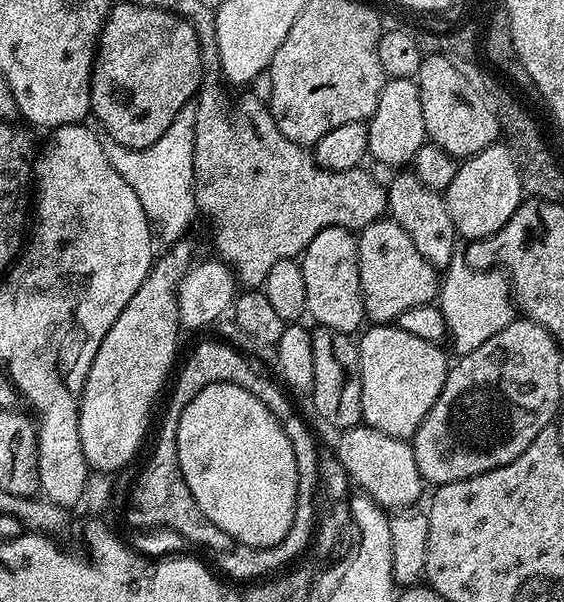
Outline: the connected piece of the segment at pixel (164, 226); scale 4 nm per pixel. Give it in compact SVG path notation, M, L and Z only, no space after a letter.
M196 101L188 104L175 116L171 128L142 150L132 150L120 146L112 140L105 142L105 151L119 176L135 188L135 196L139 196L139 204L143 204L143 212L150 223L159 231L159 238L165 244L182 241L186 237L185 229L193 222L193 214L198 213L193 200L193 153L195 152L195 112Z

